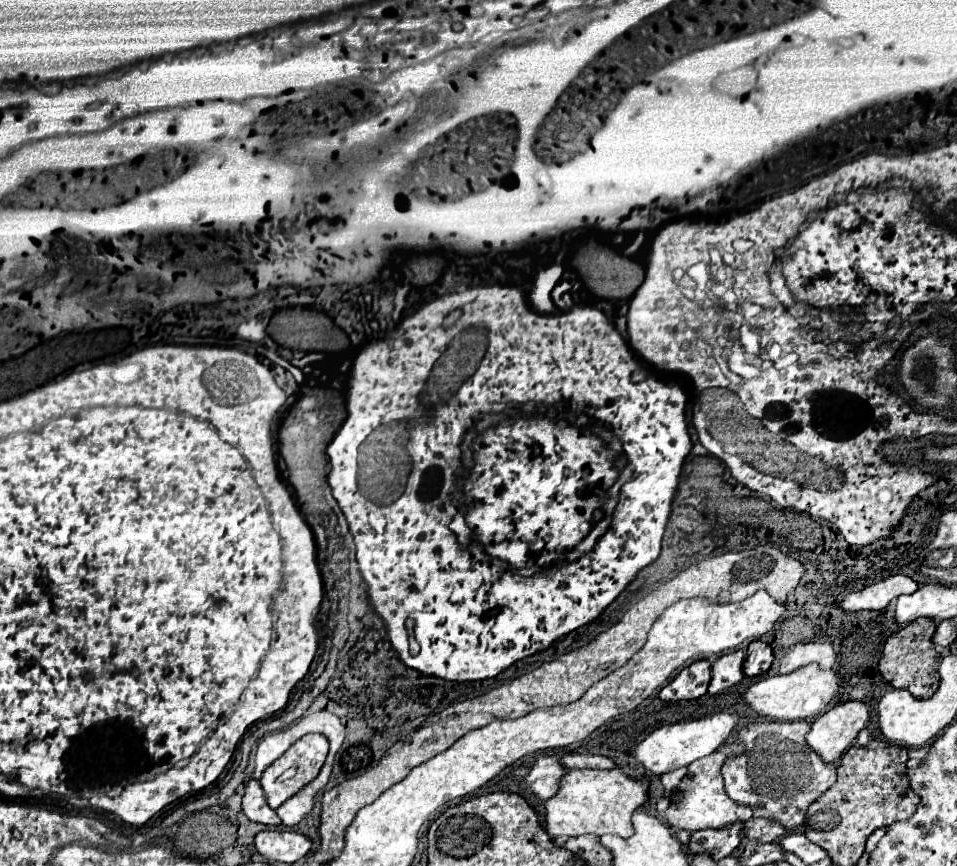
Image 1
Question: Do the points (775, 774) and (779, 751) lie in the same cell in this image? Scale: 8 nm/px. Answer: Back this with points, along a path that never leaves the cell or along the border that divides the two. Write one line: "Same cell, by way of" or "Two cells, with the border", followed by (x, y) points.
Same cell, by way of (776, 763)

